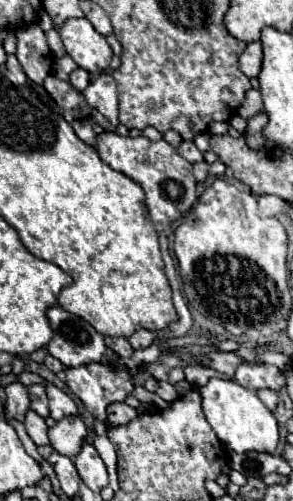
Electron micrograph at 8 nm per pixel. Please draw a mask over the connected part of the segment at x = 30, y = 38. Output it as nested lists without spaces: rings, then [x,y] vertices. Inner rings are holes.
[[[32,23],[30,27],[16,31],[18,37],[18,51],[16,57],[24,69],[24,73],[38,85],[50,75],[52,71],[52,53],[46,43],[44,31],[38,23]]]

